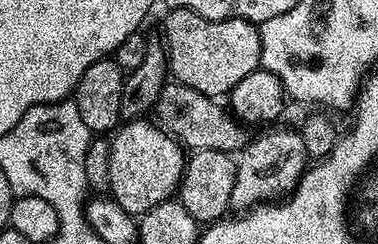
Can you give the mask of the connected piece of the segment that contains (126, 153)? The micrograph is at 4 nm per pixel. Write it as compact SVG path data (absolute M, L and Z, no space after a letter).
M146 118L123 123L110 140L109 195L129 216L140 218L152 210L152 206L171 199L177 193L185 165L182 145L157 123Z

